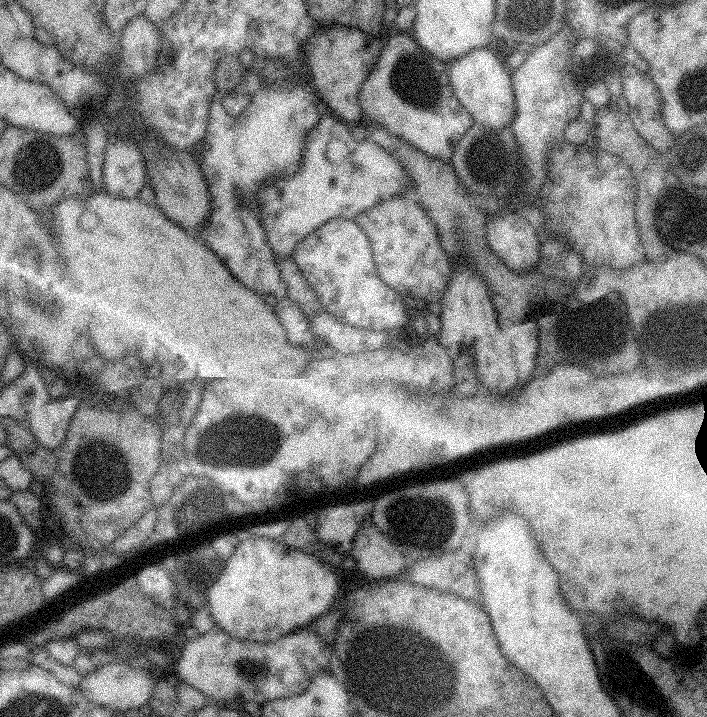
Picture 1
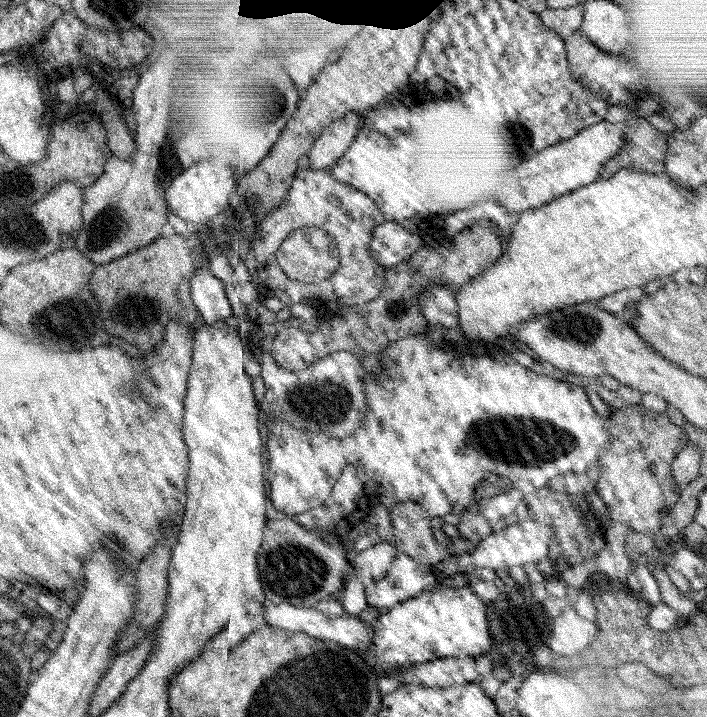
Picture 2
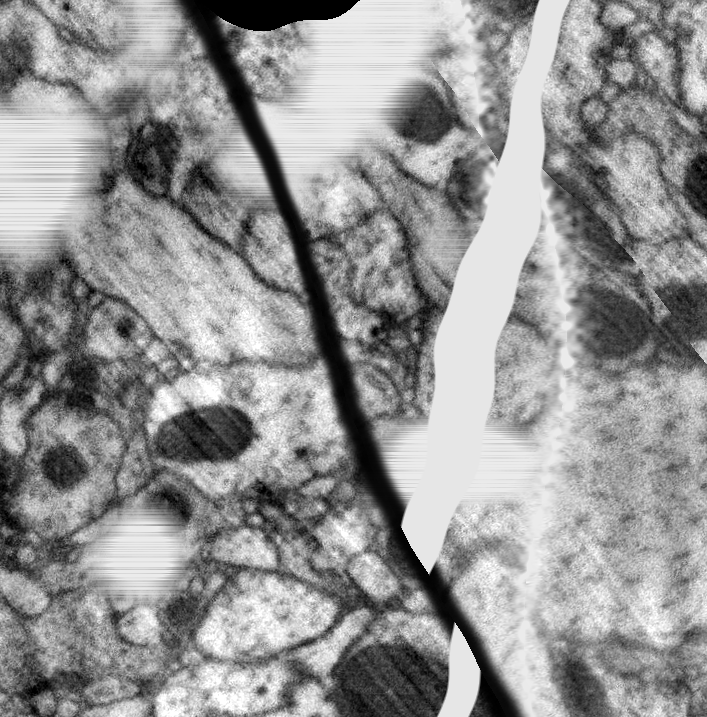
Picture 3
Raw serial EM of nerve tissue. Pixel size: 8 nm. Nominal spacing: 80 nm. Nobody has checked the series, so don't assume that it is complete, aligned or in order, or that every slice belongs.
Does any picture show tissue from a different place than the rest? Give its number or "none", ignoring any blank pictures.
none

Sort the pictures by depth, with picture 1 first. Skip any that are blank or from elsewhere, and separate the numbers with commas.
1, 3, 2

